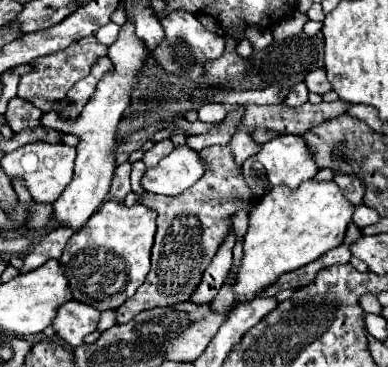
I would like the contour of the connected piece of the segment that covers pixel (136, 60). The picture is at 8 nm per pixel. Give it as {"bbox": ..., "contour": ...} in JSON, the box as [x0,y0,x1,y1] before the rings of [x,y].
{"bbox":[41,22,147,232],"contour":[[[125,22],[121,26],[117,40],[109,46],[109,54],[107,56],[113,62],[113,72],[105,74],[101,78],[101,82],[95,88],[95,96],[89,98],[89,102],[81,110],[79,118],[63,120],[55,112],[47,112],[41,118],[43,126],[53,128],[57,132],[73,134],[73,136],[79,138],[73,180],[67,184],[63,194],[53,202],[55,224],[57,226],[69,226],[75,232],[105,202],[105,196],[107,196],[111,180],[113,180],[113,170],[115,170],[115,146],[117,146],[119,122],[123,118],[123,112],[131,104],[131,94],[133,94],[133,90],[135,90],[135,86],[139,82],[139,74],[143,72],[143,66],[145,66],[147,46],[143,46],[143,40],[139,36],[135,36],[135,26],[131,26],[131,22]]]}

